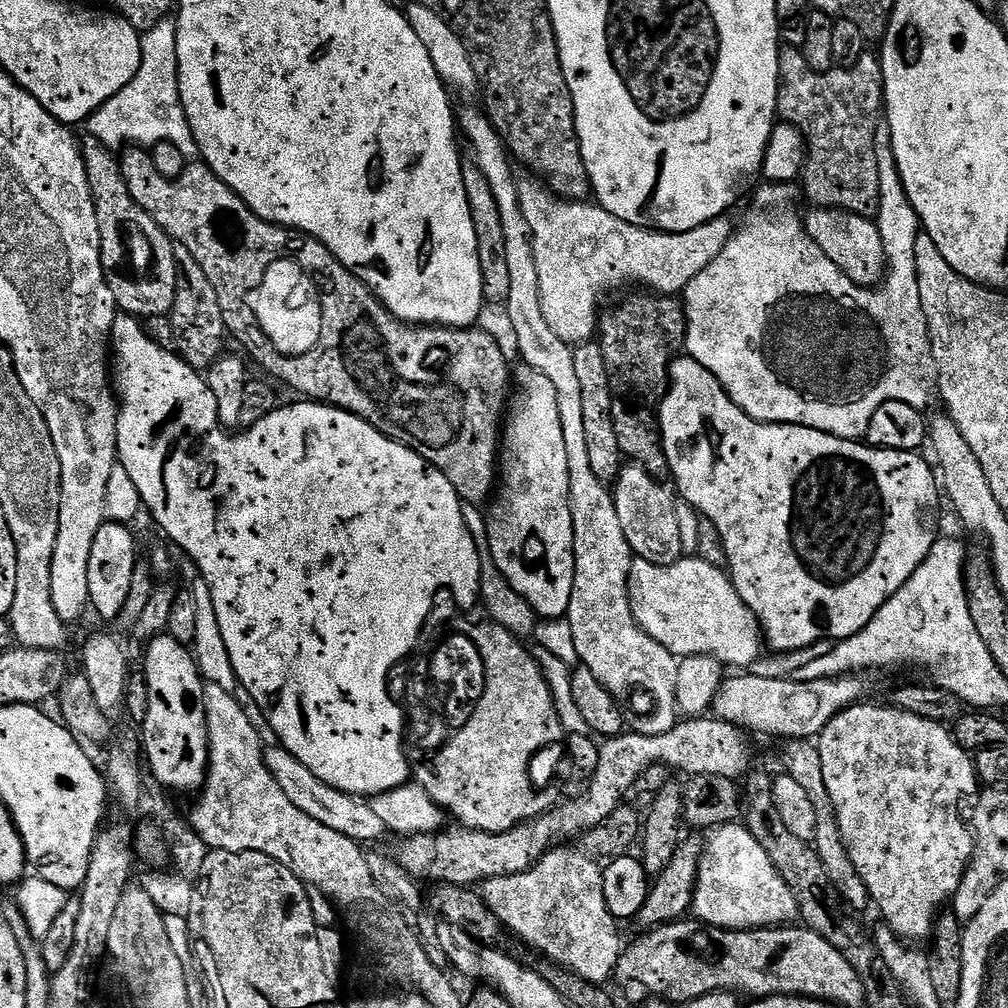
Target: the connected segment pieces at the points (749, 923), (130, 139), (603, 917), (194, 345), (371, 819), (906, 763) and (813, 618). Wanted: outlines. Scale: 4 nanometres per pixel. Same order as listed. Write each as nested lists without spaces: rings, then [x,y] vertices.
[[[743,823],[723,825],[711,833],[706,840],[703,856],[700,857],[700,869],[696,879],[696,893],[692,903],[691,915],[708,928],[726,928],[730,932],[747,932],[749,928],[775,928],[788,926],[799,917],[798,902],[790,894],[790,886],[778,874],[770,854],[758,846],[758,838],[750,834]]]
[[[175,19],[158,22],[140,37],[142,58],[138,74],[114,98],[101,106],[86,121],[87,135],[98,138],[109,150],[125,146],[139,146],[151,150],[158,142],[174,142],[182,154],[192,158],[197,155],[194,134],[184,113],[178,90],[178,38]]]
[[[557,846],[522,874],[510,874],[502,878],[483,881],[482,895],[496,917],[512,933],[517,941],[529,944],[536,952],[544,955],[545,961],[559,964],[569,972],[586,978],[586,982],[607,985],[613,979],[616,964],[620,960],[622,943],[618,921],[606,906],[603,890],[604,868],[587,852],[576,846]]]
[[[174,243],[176,259],[176,293],[174,306],[170,313],[172,320],[172,336],[176,339],[175,351],[197,370],[207,370],[225,351],[226,329],[224,327],[224,311],[218,303],[218,290],[210,286],[210,278],[202,271],[202,266],[194,262],[194,254],[186,250],[186,246]]]
[[[279,746],[265,747],[264,761],[266,770],[274,774],[274,782],[278,782],[282,794],[286,794],[286,798],[290,798],[290,802],[294,802],[294,806],[298,806],[302,814],[310,814],[314,822],[322,822],[322,826],[330,826],[330,830],[346,834],[346,838],[355,840],[361,846],[372,846],[368,844],[389,835],[388,828],[374,814],[367,799],[334,790],[334,786],[326,786],[326,782],[322,782],[322,778],[314,778],[314,774],[310,774],[310,770],[306,770],[306,766],[302,766],[302,762],[298,762],[298,758],[290,754],[290,750]]]
[[[868,703],[853,704],[845,712],[839,712],[820,733],[818,747],[822,758],[822,775],[826,777],[826,790],[830,790],[830,802],[834,802],[838,826],[842,832],[842,842],[846,842],[850,862],[854,862],[862,882],[866,882],[866,890],[874,908],[877,908],[884,915],[881,916],[883,923],[888,924],[900,940],[904,942],[927,941],[931,937],[932,928],[936,924],[936,917],[941,915],[943,908],[940,907],[943,904],[945,907],[951,901],[953,894],[958,890],[958,886],[966,874],[968,864],[972,861],[974,833],[966,823],[965,817],[964,820],[960,817],[960,803],[963,802],[964,796],[970,795],[969,797],[971,797],[977,791],[976,766],[973,757],[956,741],[955,735],[945,725],[930,722],[926,718],[918,718],[918,714],[910,714],[903,708],[893,708],[891,706],[879,708],[876,704]]]
[[[680,354],[673,359],[668,372],[668,393],[660,403],[660,437],[666,450],[668,465],[672,471],[671,479],[676,480],[675,491],[691,508],[701,516],[710,518],[722,534],[722,542],[728,555],[727,571],[732,577],[732,584],[738,590],[742,602],[756,615],[760,623],[763,639],[776,652],[796,652],[799,648],[808,648],[819,640],[839,642],[861,632],[882,610],[882,606],[907,582],[922,566],[930,550],[936,545],[936,507],[942,504],[942,492],[938,487],[938,476],[933,465],[928,464],[916,452],[895,452],[885,448],[873,448],[864,442],[843,440],[797,424],[762,424],[753,416],[748,416],[724,392],[723,386],[702,366],[687,354]]]

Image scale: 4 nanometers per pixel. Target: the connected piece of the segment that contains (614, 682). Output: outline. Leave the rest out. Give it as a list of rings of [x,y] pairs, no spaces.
[[[476,108],[459,109],[458,132],[463,143],[465,140],[472,147],[472,156],[498,210],[496,218],[502,222],[510,277],[510,294],[504,305],[517,333],[521,361],[545,374],[558,391],[558,414],[562,417],[562,435],[566,442],[566,466],[570,466],[570,514],[574,522],[574,590],[570,594],[566,619],[574,634],[577,658],[614,697],[645,692],[653,700],[652,713],[634,724],[635,731],[644,736],[666,734],[678,723],[675,690],[680,660],[666,650],[666,646],[654,642],[654,638],[638,626],[632,613],[628,579],[634,553],[630,542],[626,542],[626,534],[622,534],[622,522],[618,522],[615,495],[609,485],[598,482],[590,466],[582,422],[582,389],[575,373],[573,347],[562,342],[543,317],[533,231],[518,200],[519,181],[510,164],[510,153],[481,109],[480,112]]]

